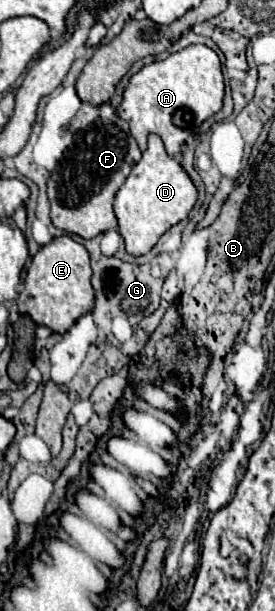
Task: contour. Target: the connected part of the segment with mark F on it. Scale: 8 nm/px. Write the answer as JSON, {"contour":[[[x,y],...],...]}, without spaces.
{"contour":[[[120,116],[98,118],[96,122],[78,130],[74,134],[74,144],[66,150],[64,158],[48,180],[52,224],[86,240],[116,228],[116,216],[112,208],[114,196],[140,156],[142,152],[138,150],[136,140],[130,136],[126,120]]]}

